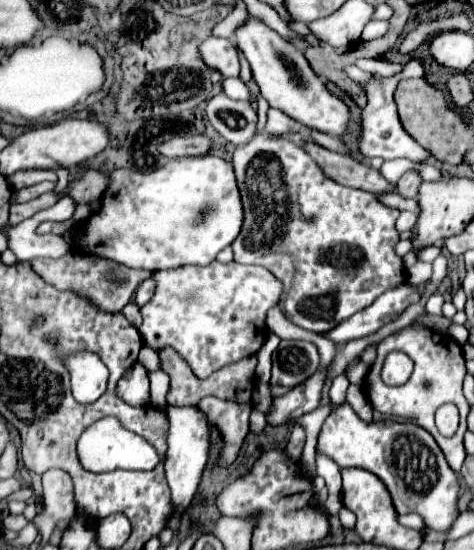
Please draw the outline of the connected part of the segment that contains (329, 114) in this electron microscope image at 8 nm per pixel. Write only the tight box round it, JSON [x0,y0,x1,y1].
[234,17,348,135]

